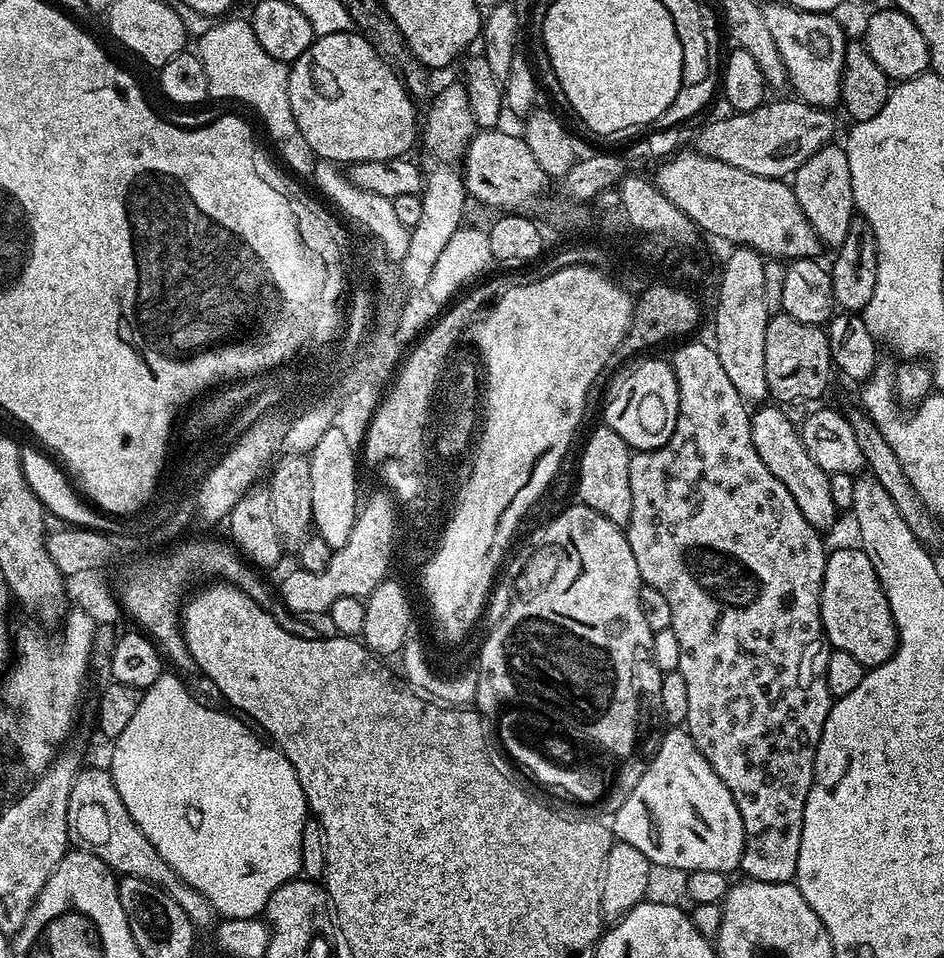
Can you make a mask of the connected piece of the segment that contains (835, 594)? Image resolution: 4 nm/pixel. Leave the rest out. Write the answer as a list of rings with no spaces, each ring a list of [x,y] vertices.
[[[853,546],[853,548],[836,548],[827,553],[824,561],[824,577],[822,578],[822,590],[820,591],[820,617],[822,618],[822,626],[824,627],[824,639],[835,651],[845,652],[846,654],[854,654],[855,660],[862,662],[865,670],[869,668],[877,668],[887,662],[891,656],[896,653],[896,623],[890,614],[890,602],[886,602],[886,594],[882,590],[882,586],[878,582],[878,574],[874,574],[874,566],[870,562],[870,558],[864,552],[863,548]]]

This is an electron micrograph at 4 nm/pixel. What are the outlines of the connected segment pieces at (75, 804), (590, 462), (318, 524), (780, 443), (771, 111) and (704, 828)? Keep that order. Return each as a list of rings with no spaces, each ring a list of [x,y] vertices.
[[[91,766],[81,768],[76,775],[74,786],[70,790],[70,806],[66,810],[66,822],[68,823],[69,841],[77,849],[102,858],[102,862],[106,862],[106,866],[120,876],[142,878],[146,882],[158,886],[163,892],[170,894],[170,898],[174,898],[174,902],[178,902],[178,906],[182,906],[182,910],[186,910],[186,914],[197,929],[213,927],[212,903],[201,892],[194,890],[194,886],[187,884],[160,857],[158,850],[154,850],[154,846],[150,846],[150,838],[146,838],[146,834],[142,834],[142,830],[138,830],[134,818],[130,818],[130,810],[126,810],[126,802],[122,802],[118,790],[114,786],[111,771],[104,769],[103,772],[102,769],[91,768]]]
[[[597,426],[584,444],[584,453],[580,456],[580,477],[576,480],[576,492],[579,503],[590,510],[602,514],[610,522],[627,525],[630,518],[630,458],[632,452],[628,443],[614,430]]]
[[[338,429],[326,430],[322,434],[322,442],[310,449],[308,465],[310,466],[310,502],[312,503],[312,528],[315,535],[326,542],[333,550],[346,546],[346,538],[350,538],[350,530],[354,530],[358,500],[356,504],[356,455],[348,441],[348,436]]]
[[[768,406],[757,407],[755,411],[751,413],[754,450],[758,450],[758,458],[762,458],[762,462],[766,462],[766,470],[770,470],[770,474],[774,474],[774,478],[778,478],[778,482],[782,482],[782,486],[786,486],[786,490],[790,490],[790,498],[794,498],[794,502],[798,502],[798,510],[802,510],[802,518],[806,518],[806,522],[810,522],[818,530],[825,530],[824,528],[830,527],[831,524],[835,522],[836,515],[838,515],[836,503],[830,498],[829,474],[823,472],[817,462],[814,462],[814,458],[807,452],[797,425],[792,425],[791,418],[780,409],[783,407],[764,407]]]
[[[799,98],[791,99],[769,99],[754,110],[727,114],[706,125],[694,144],[695,151],[750,174],[775,180],[791,177],[806,158],[833,143],[835,136],[832,135],[836,132],[836,120],[829,109],[815,108]]]
[[[668,730],[661,735],[660,745],[648,762],[648,768],[638,778],[638,786],[630,790],[630,798],[618,806],[610,820],[613,837],[621,844],[629,844],[642,850],[650,863],[678,867],[684,872],[694,870],[718,870],[725,874],[735,873],[740,867],[744,849],[744,827],[742,814],[734,806],[730,790],[714,774],[710,762],[702,758],[698,746],[684,730]]]

